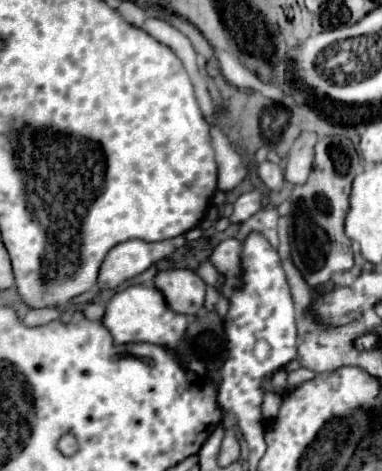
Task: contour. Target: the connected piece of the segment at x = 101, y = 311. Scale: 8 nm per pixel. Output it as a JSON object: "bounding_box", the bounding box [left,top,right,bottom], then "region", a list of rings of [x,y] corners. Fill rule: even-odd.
{"bounding_box":[83,302,105,320],"region":[[[91,302],[83,308],[83,314],[89,318],[89,320],[101,320],[105,316],[105,306],[103,304],[97,304],[97,302]]]}

